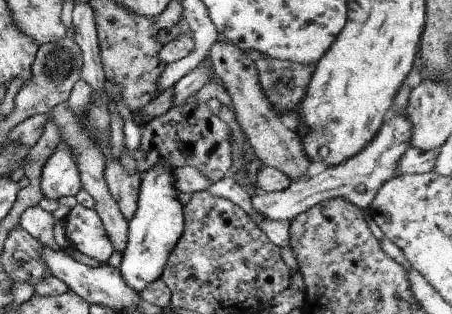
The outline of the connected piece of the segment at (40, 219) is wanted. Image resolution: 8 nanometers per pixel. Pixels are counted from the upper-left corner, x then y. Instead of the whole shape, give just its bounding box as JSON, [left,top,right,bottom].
[20,205,63,252]

